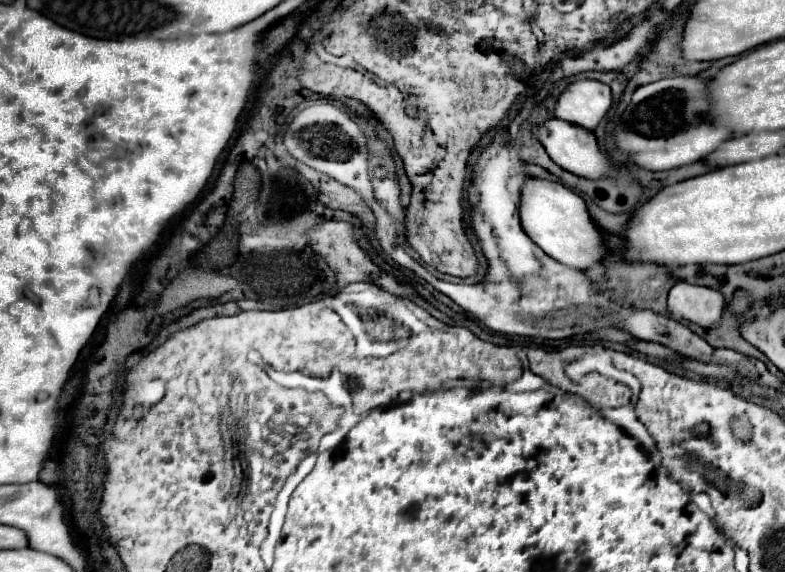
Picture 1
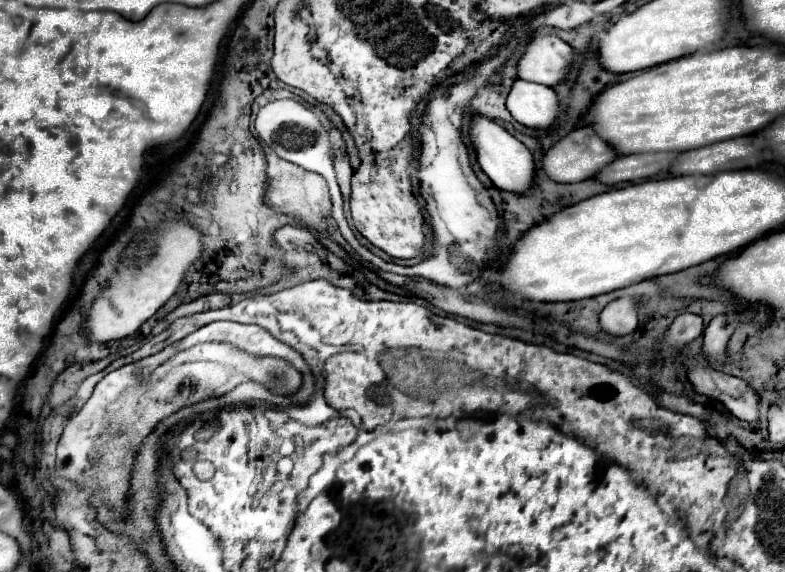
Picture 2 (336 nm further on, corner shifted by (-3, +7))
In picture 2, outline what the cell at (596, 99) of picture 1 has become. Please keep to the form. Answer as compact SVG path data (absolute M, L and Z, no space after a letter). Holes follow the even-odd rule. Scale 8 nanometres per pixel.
M554 34L538 36L530 42L518 62L518 76L528 82L556 86L574 66L574 50Z

